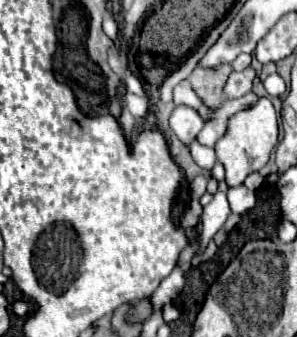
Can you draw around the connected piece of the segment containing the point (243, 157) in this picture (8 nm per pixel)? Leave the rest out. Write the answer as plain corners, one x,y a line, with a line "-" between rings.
260,98
256,104
236,112
228,120
226,134
214,146
218,160
226,168
228,186
238,186
244,182
244,178
250,172
260,170
268,162
272,148
276,146
276,140
278,140
278,120
276,120
276,110
268,98

